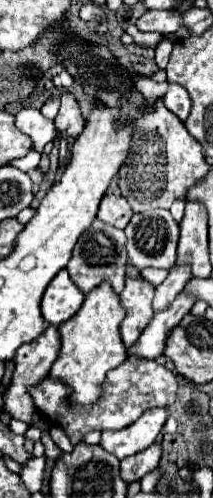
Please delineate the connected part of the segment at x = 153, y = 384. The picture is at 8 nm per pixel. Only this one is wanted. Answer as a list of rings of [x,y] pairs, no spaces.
[[[129,355],[119,367],[111,369],[101,385],[103,393],[93,405],[75,405],[69,403],[71,389],[61,383],[59,379],[51,379],[49,375],[37,383],[35,387],[29,389],[37,413],[47,421],[61,425],[71,439],[73,445],[77,445],[83,435],[89,431],[105,431],[105,429],[123,429],[131,425],[143,411],[153,409],[153,407],[171,407],[177,397],[177,379],[171,371],[167,371],[161,363],[151,361],[151,359],[137,359],[135,355]]]

